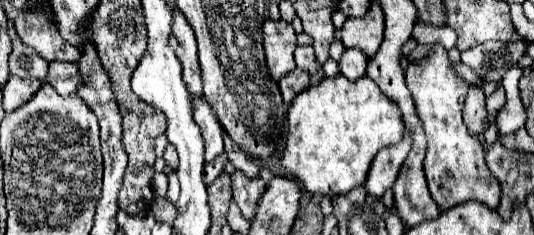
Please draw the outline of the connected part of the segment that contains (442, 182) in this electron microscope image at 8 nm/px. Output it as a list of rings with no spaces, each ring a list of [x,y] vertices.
[[[436,44],[430,56],[412,62],[406,70],[406,84],[428,138],[424,174],[434,202],[440,210],[448,210],[456,204],[478,200],[496,210],[500,204],[500,184],[486,166],[480,140],[468,132],[468,126],[462,120],[462,108],[470,86],[454,74],[446,48]]]

